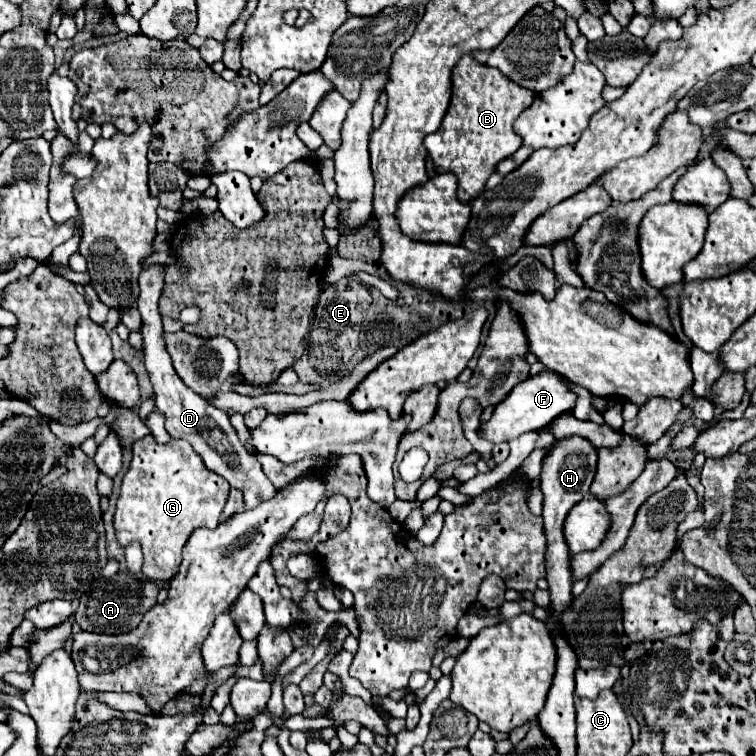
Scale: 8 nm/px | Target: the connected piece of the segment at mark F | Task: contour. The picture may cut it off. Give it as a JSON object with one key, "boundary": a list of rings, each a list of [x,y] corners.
{"boundary":[[[542,369],[538,375],[530,375],[512,389],[512,393],[496,407],[492,419],[488,423],[482,423],[480,435],[494,443],[512,441],[522,433],[538,431],[550,425],[556,417],[564,413],[572,413],[574,407],[576,407],[576,393],[570,389],[568,381],[550,369]]]}

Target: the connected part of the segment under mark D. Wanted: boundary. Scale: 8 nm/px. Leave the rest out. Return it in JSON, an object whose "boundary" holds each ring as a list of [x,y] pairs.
{"boundary":[[[150,265],[140,273],[140,297],[138,297],[138,309],[142,313],[142,335],[144,335],[142,351],[144,351],[146,371],[156,391],[156,409],[166,417],[166,431],[170,437],[188,441],[210,471],[224,477],[234,489],[242,491],[244,509],[248,511],[258,503],[272,499],[272,495],[276,495],[276,489],[270,483],[270,479],[264,475],[256,453],[250,453],[240,443],[236,429],[232,427],[232,423],[228,423],[228,413],[212,407],[206,399],[200,399],[200,395],[190,391],[190,387],[186,387],[184,383],[180,383],[180,377],[176,375],[172,367],[172,359],[164,347],[164,339],[162,339],[164,329],[158,313],[158,299],[164,287],[164,269],[166,265]]]}

